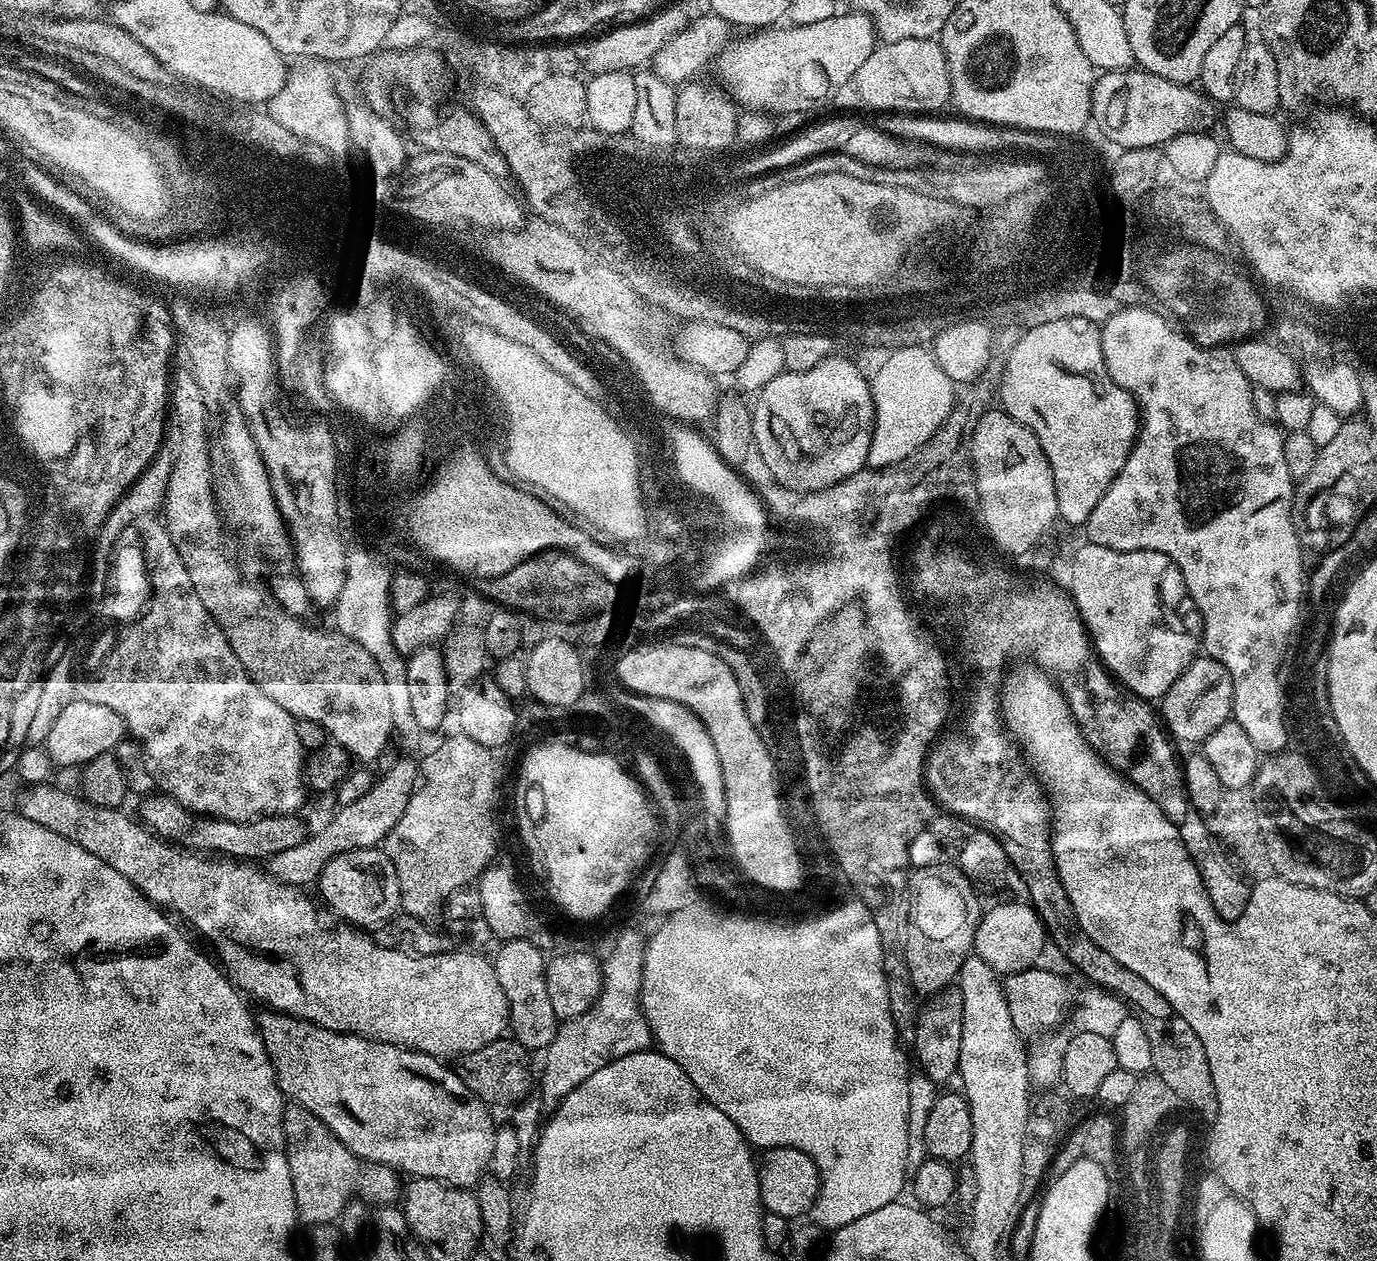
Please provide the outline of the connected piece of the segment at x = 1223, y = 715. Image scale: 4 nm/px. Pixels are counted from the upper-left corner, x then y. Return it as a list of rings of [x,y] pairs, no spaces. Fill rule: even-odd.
[[[1200,654],[1190,662],[1190,666],[1186,666],[1186,670],[1182,670],[1178,682],[1166,690],[1159,701],[1158,712],[1163,727],[1173,741],[1200,746],[1206,738],[1210,738],[1210,734],[1214,734],[1214,730],[1218,730],[1218,726],[1233,719],[1233,702],[1234,682],[1230,678],[1230,670],[1226,670],[1226,666],[1214,657]]]

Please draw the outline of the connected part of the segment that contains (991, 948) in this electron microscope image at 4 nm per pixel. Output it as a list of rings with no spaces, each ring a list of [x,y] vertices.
[[[1008,900],[1005,904],[996,904],[985,911],[976,925],[972,936],[974,955],[982,958],[986,966],[990,966],[998,974],[1009,976],[1027,968],[1037,967],[1040,955],[1046,944],[1046,929],[1036,909],[1031,903],[1019,904],[1016,900]]]

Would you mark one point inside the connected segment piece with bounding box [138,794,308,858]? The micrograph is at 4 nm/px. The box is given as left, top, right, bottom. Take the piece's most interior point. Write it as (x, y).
(161, 813)

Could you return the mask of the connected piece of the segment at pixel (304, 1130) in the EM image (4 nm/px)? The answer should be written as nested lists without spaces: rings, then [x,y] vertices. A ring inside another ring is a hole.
[[[295,1102],[289,1103],[284,1110],[284,1149],[290,1166],[290,1182],[294,1186],[296,1214],[303,1223],[305,1220],[305,1225],[339,1221],[343,1208],[353,1198],[359,1198],[372,1206],[388,1206],[395,1201],[392,1200],[395,1196],[397,1199],[401,1195],[402,1180],[396,1169],[356,1157],[317,1116]]]

